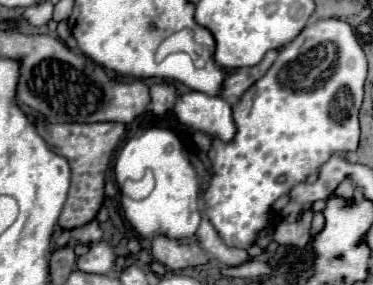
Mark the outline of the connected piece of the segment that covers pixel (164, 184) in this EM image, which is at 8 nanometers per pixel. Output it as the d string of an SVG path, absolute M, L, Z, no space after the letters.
M148 128L142 136L130 138L114 164L114 174L118 186L122 186L128 178L138 180L144 176L146 170L152 170L156 188L148 198L132 200L128 196L122 196L122 208L128 224L132 230L140 236L154 236L154 232L170 232L170 238L192 242L196 228L200 224L200 210L198 210L198 176L188 160L188 154L180 142L180 138L166 128Z

